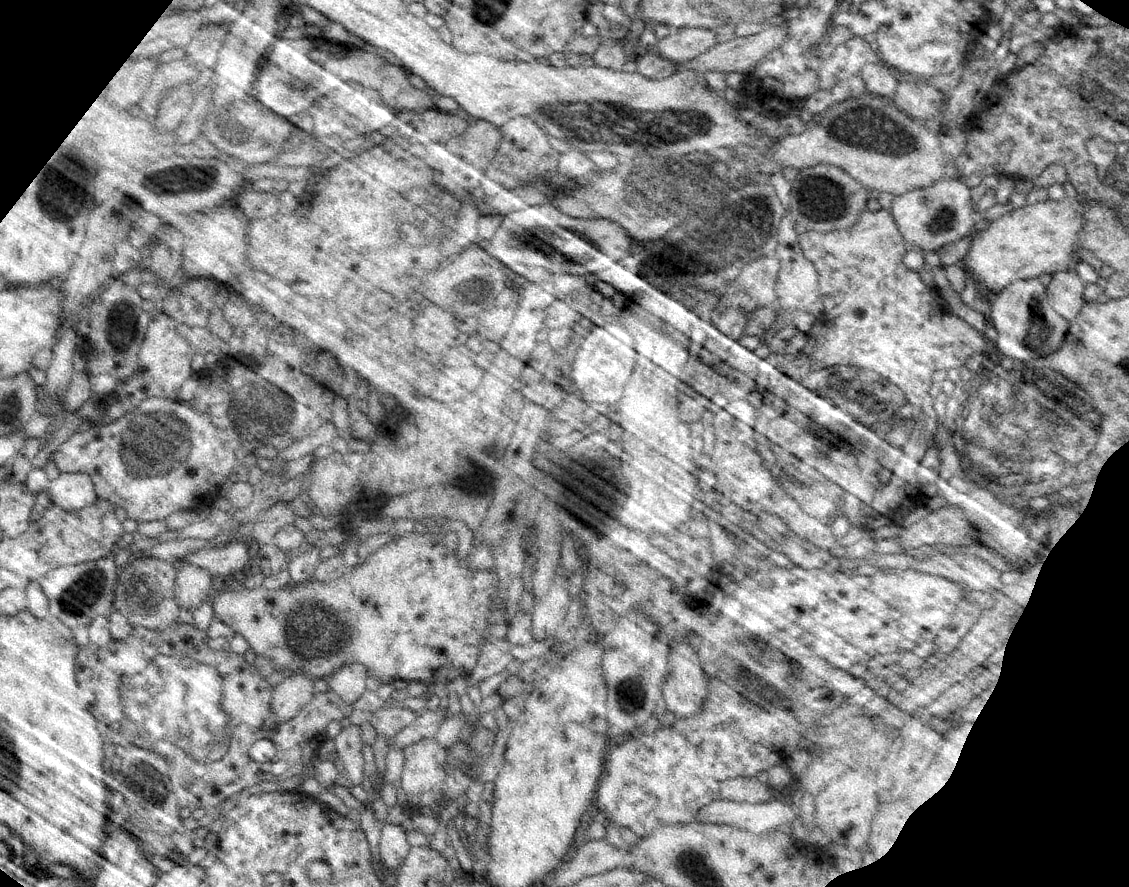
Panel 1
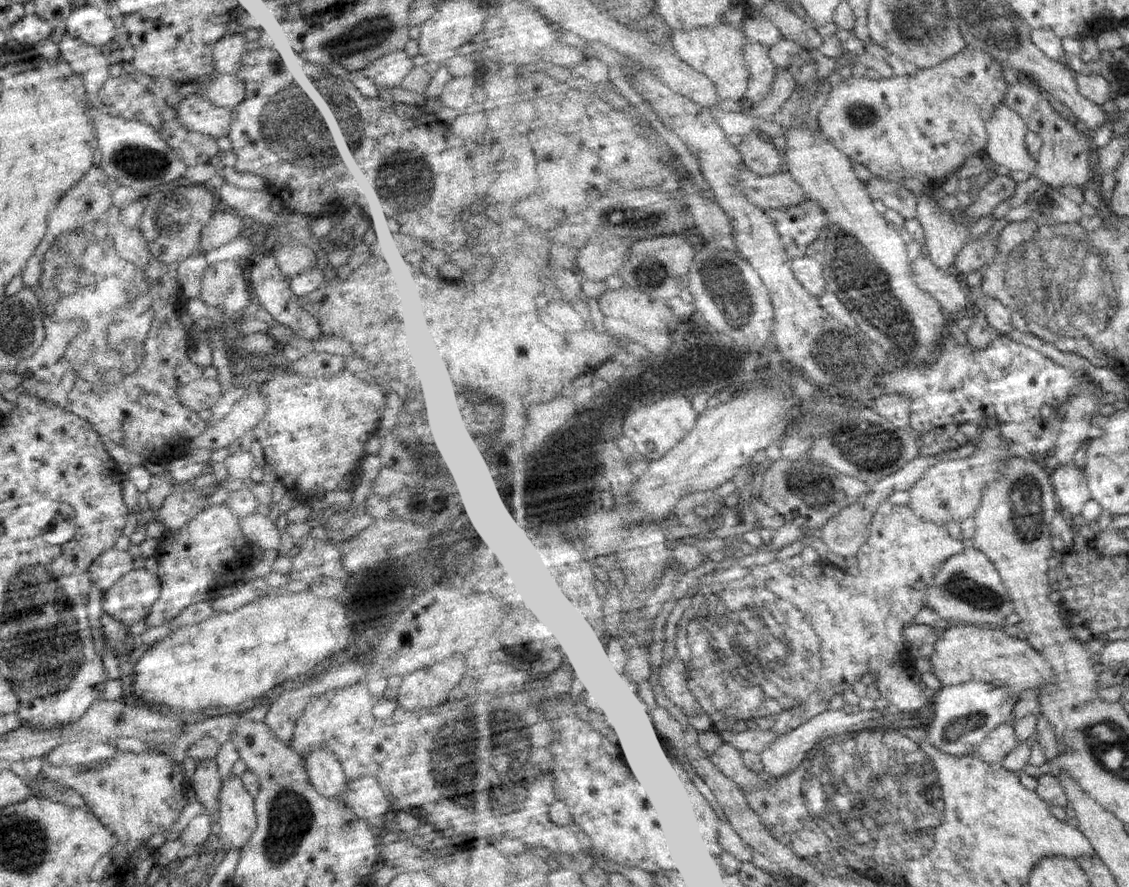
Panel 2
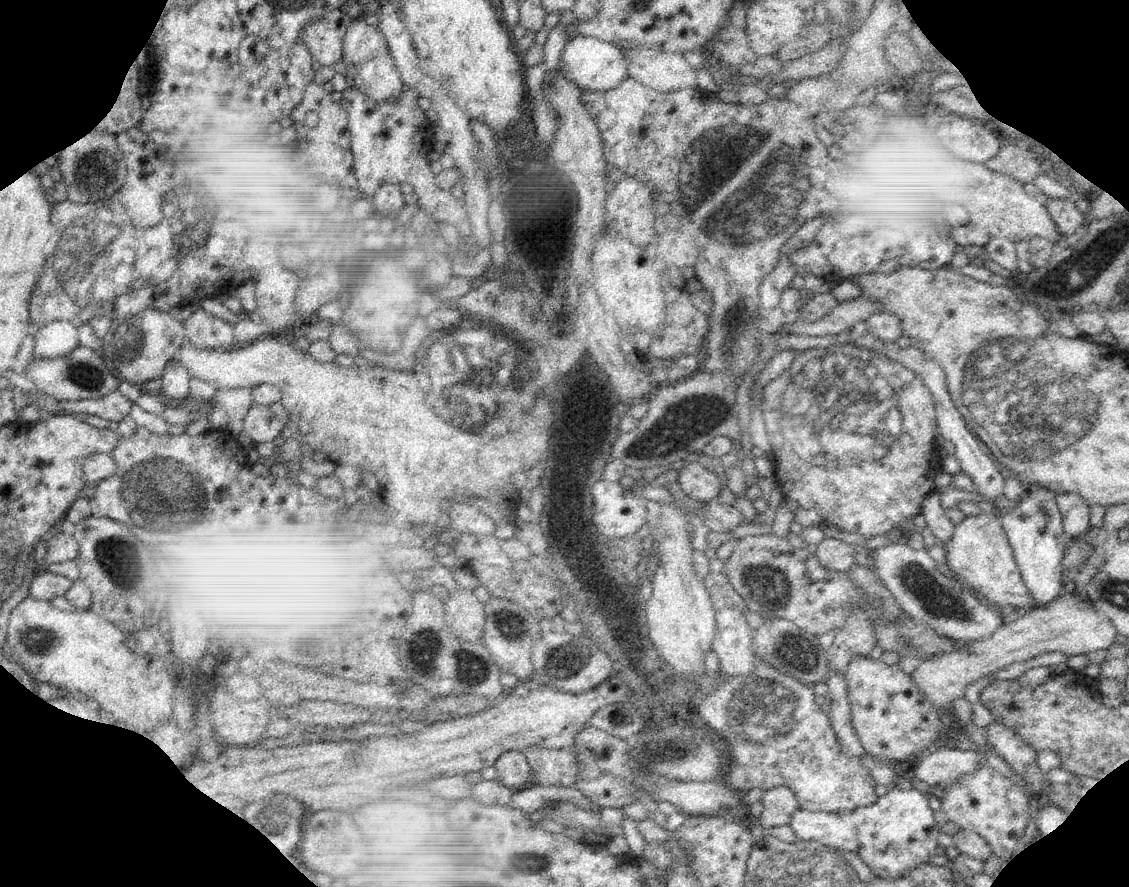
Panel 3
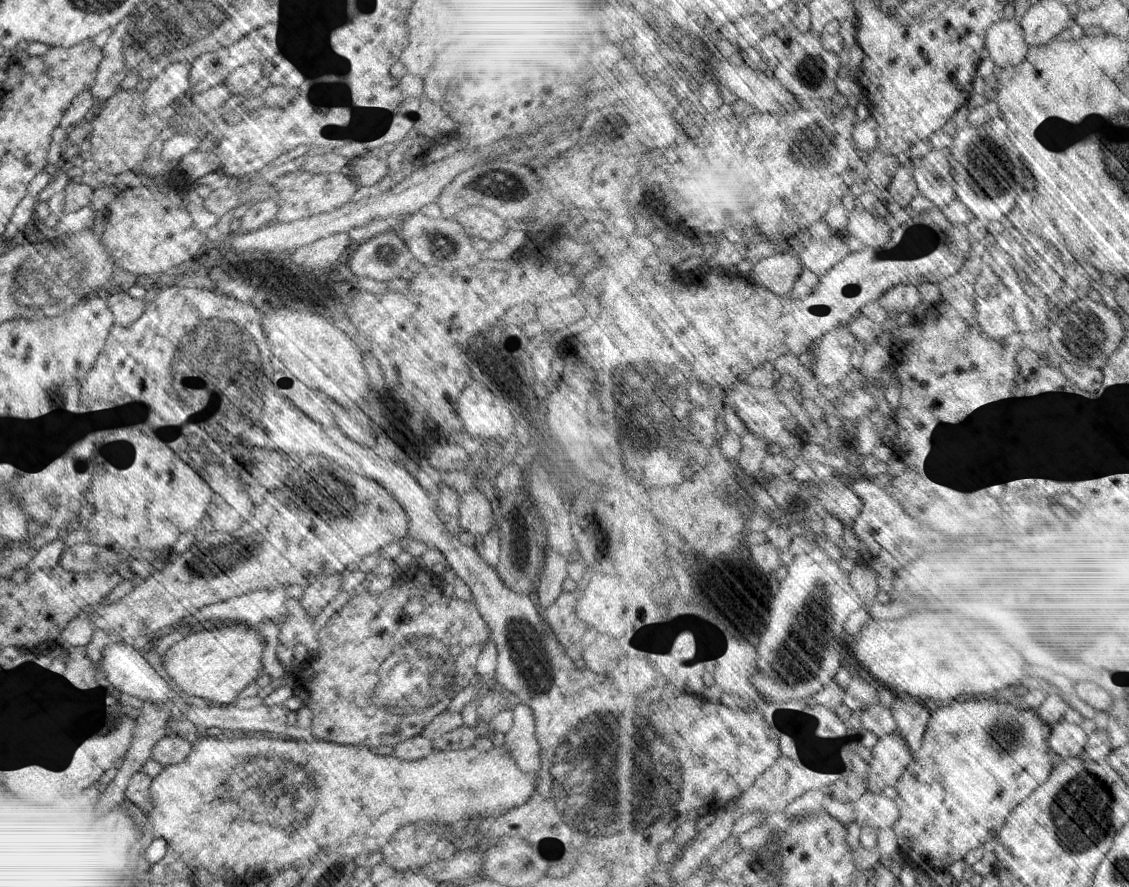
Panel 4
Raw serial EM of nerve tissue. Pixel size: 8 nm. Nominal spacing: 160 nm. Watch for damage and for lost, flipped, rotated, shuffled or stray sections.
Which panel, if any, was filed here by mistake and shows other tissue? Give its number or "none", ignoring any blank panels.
none

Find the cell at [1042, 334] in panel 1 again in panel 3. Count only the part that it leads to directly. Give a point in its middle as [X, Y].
[1036, 527]

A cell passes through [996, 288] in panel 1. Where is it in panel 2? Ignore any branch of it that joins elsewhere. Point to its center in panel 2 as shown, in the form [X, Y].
[965, 653]

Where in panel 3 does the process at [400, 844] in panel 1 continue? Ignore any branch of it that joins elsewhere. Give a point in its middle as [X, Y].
[324, 39]

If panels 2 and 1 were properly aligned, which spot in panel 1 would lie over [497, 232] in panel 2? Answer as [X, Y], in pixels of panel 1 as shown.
[355, 372]

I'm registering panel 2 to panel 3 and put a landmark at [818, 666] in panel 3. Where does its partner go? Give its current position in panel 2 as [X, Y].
[914, 457]

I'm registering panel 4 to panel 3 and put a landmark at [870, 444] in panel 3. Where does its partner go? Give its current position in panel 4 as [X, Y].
[367, 672]

